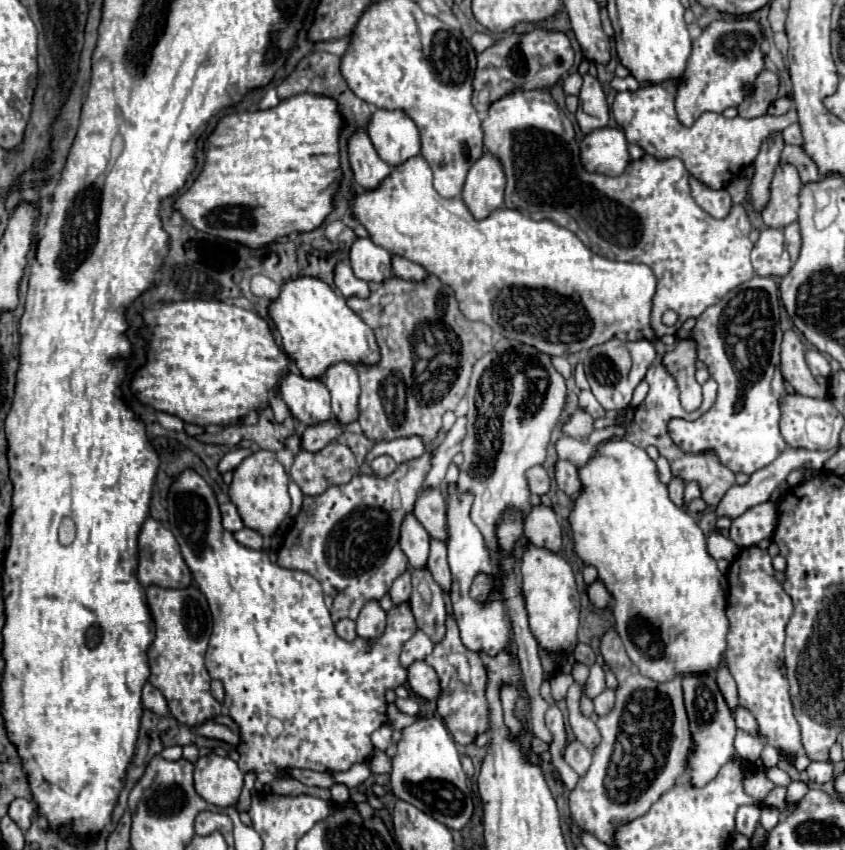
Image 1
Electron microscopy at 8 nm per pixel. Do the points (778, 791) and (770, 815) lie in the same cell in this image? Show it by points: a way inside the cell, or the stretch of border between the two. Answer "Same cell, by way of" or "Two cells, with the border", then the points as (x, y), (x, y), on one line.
Two cells, with the border (762, 805), (776, 806), (777, 808), (779, 808), (779, 810), (781, 810), (783, 816)

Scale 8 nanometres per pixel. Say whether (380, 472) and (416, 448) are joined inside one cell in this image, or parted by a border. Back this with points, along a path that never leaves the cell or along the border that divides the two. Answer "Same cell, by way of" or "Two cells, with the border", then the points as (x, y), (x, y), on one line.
Two cells, with the border (368, 465), (375, 458), (384, 455), (391, 456), (391, 458), (393, 458), (393, 460), (395, 460), (395, 462), (398, 465)

